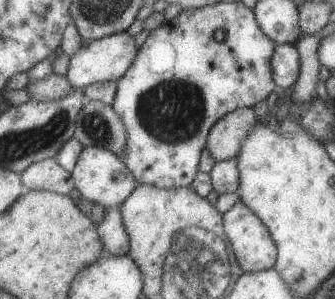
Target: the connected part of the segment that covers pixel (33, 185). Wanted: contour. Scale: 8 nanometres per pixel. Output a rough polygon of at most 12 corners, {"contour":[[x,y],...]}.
{"contour":[[55,157],[21,175],[28,190],[70,195],[71,174]]}

